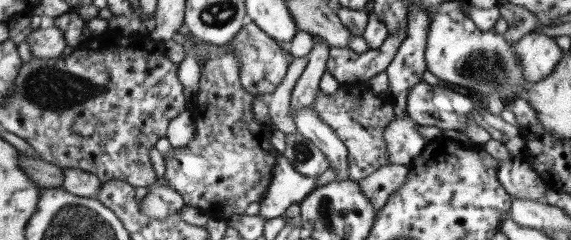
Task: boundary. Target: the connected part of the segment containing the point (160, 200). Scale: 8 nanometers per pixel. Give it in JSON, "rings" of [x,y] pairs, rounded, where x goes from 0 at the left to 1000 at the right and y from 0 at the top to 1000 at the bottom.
{"rings":[[[271,767],[254,800],[257,813],[249,821],[243,867],[254,900],[271,917],[289,917],[292,900],[315,883],[326,854],[310,796],[289,771],[275,779]]]}

